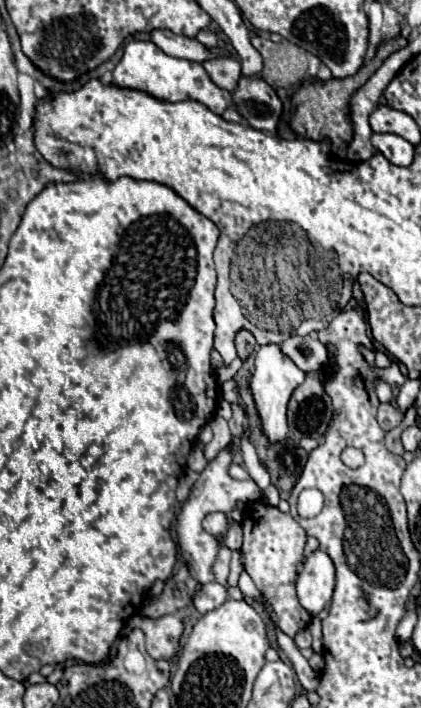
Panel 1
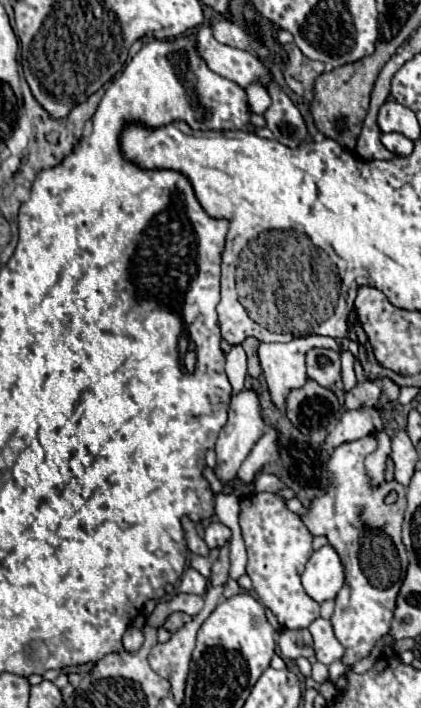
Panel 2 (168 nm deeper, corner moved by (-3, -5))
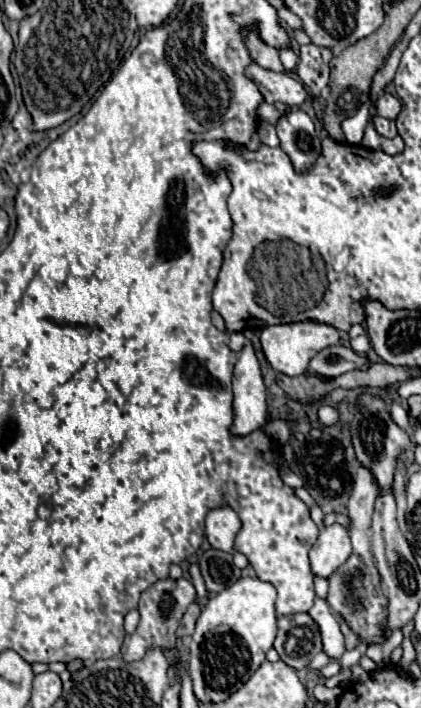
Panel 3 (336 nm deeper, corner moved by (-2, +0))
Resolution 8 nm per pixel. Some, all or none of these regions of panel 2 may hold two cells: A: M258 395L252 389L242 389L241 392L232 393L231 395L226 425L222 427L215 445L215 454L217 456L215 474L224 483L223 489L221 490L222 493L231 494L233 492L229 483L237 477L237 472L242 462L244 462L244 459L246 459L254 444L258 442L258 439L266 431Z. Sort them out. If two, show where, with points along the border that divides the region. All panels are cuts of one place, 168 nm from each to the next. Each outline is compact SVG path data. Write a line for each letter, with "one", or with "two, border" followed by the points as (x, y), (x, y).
A: one

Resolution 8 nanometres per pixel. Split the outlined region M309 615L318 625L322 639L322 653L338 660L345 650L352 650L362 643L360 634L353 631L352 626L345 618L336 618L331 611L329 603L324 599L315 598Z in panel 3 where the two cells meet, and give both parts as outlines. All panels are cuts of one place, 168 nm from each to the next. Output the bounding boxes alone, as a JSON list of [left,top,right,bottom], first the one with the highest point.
[[309,598,345,660],[338,618,362,650]]

